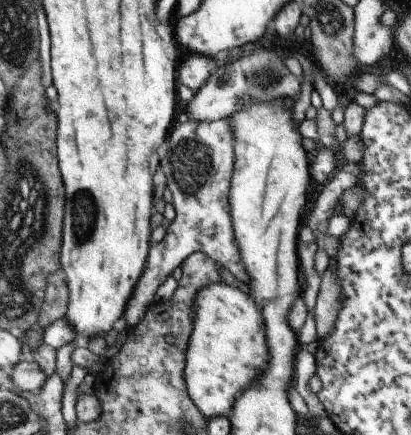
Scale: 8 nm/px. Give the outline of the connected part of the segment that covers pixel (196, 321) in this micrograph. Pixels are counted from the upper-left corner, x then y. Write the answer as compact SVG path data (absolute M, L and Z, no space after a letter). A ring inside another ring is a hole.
M224 283L205 285L195 293L183 378L189 398L204 417L228 415L236 393L263 371L268 356L262 314L251 297Z

